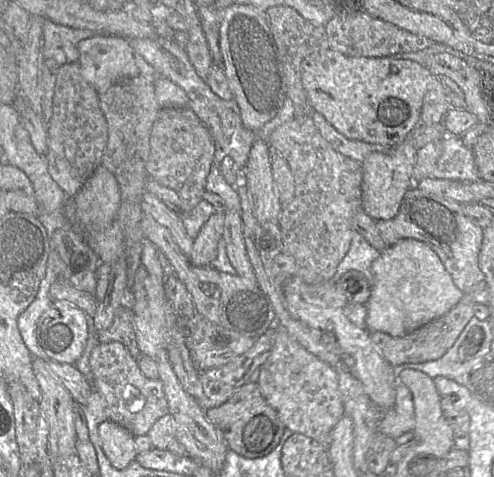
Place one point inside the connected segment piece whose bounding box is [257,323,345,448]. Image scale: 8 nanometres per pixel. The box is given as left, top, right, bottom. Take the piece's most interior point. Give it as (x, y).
(303, 390)

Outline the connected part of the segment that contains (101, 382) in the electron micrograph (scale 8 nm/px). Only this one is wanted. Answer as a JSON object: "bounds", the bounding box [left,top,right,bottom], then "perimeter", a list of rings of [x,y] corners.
{"bounds":[90,342,169,437],"perimeter":[[[120,342],[98,344],[93,348],[90,365],[97,390],[106,402],[109,420],[127,429],[134,437],[147,435],[152,425],[169,413],[169,406],[159,378],[149,379],[143,375],[138,360]]]}

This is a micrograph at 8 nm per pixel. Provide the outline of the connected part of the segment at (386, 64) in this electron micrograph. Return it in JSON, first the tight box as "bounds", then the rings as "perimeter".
{"bounds":[301,48,434,147],"perimeter":[[[329,48],[312,53],[301,64],[302,83],[310,106],[338,132],[353,140],[394,147],[419,124],[422,103],[434,75],[425,66],[397,57],[355,57]]]}

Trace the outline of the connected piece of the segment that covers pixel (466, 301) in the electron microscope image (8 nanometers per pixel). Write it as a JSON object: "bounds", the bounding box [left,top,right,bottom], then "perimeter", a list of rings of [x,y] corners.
{"bounds":[369,293,474,367],"perimeter":[[[468,293],[446,314],[415,329],[402,337],[393,337],[381,331],[371,331],[369,335],[384,358],[394,367],[407,363],[420,363],[439,359],[455,343],[458,336],[474,315],[474,302]]]}

